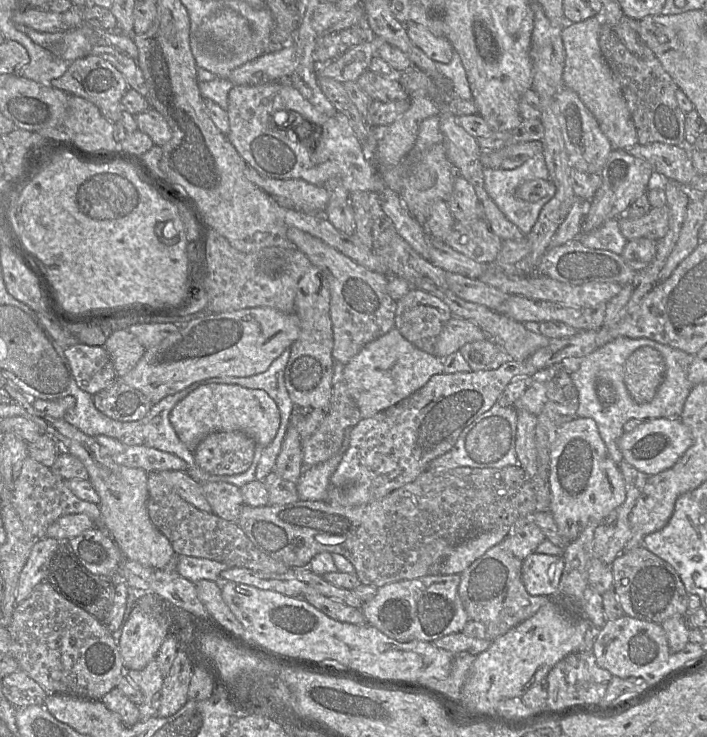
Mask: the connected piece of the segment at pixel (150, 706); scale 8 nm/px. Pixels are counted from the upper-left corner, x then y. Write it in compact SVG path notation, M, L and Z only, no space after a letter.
M156 659L140 670L125 670L129 680L142 692L143 702L139 705L140 720L156 716L161 695L163 674Z

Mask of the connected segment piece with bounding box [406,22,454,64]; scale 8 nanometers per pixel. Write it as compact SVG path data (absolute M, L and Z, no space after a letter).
M408 22L406 31L411 41L435 62L449 63L454 49L446 37L434 35L421 24Z

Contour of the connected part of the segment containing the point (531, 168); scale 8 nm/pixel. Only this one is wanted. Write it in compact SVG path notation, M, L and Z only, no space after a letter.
M543 153L528 159L522 165L513 169L492 169L483 168L484 187L489 197L494 201L499 210L505 217L524 235L530 234L535 225L543 206L553 197L555 186L550 182L548 195L536 202L527 202L516 197L516 189L524 182L534 179L543 179L549 181L549 172L545 163Z

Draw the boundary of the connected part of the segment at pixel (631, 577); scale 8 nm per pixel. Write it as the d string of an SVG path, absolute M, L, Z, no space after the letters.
M644 546L622 551L610 565L613 590L625 615L662 624L673 616L685 616L688 611L688 593L674 568Z

